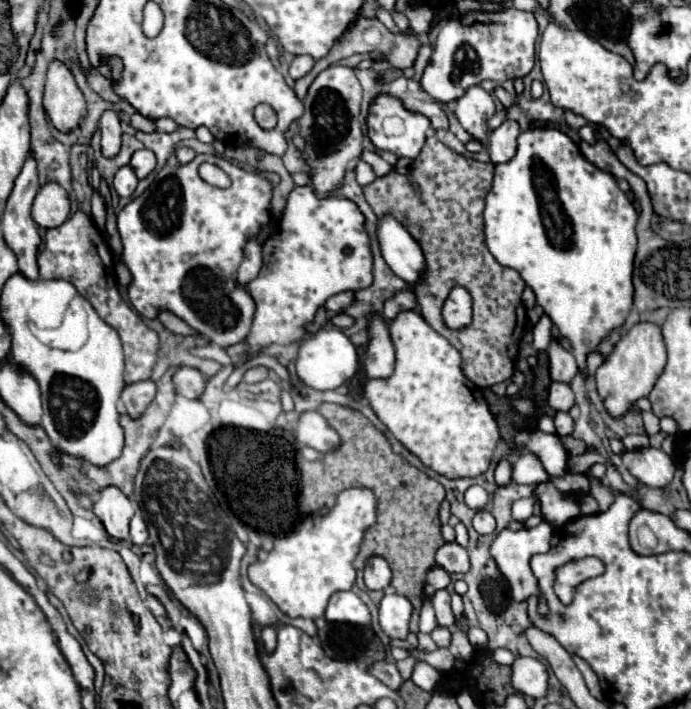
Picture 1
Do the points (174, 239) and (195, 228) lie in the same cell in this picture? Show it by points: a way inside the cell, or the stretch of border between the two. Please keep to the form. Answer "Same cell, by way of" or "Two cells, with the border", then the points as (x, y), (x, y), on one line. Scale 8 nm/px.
Same cell, by way of (184, 234)

